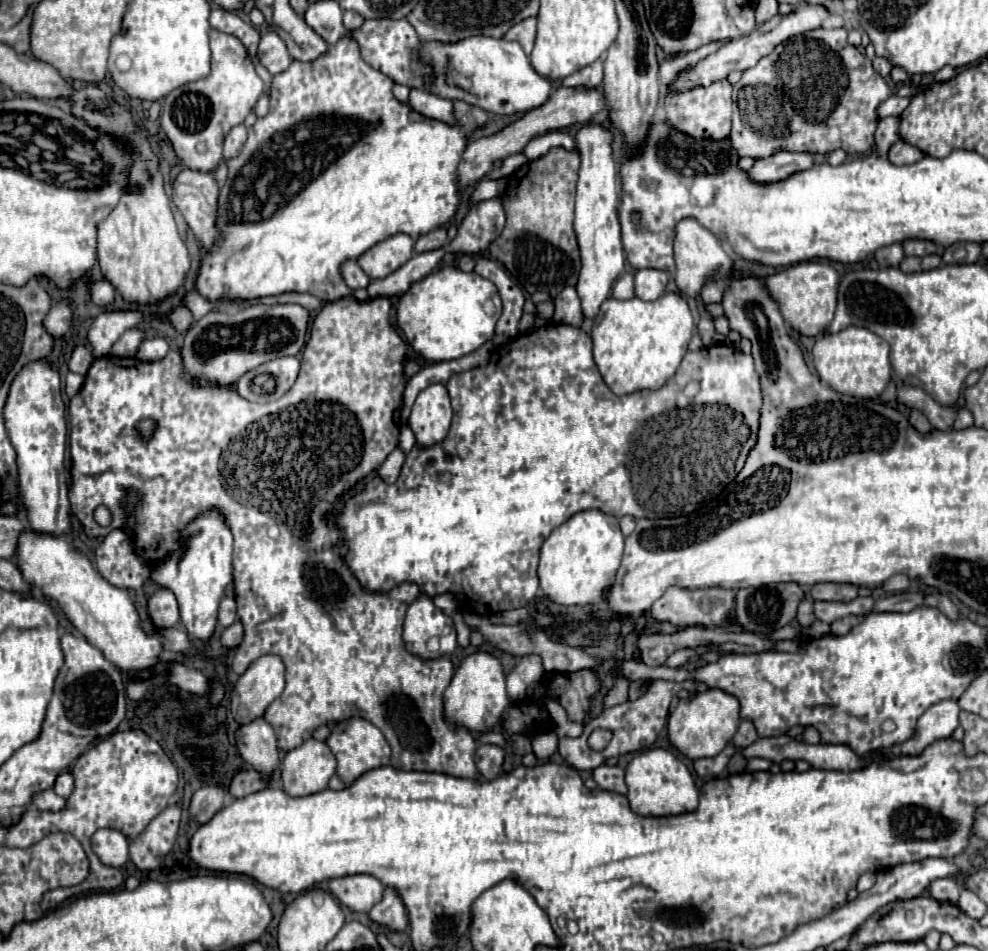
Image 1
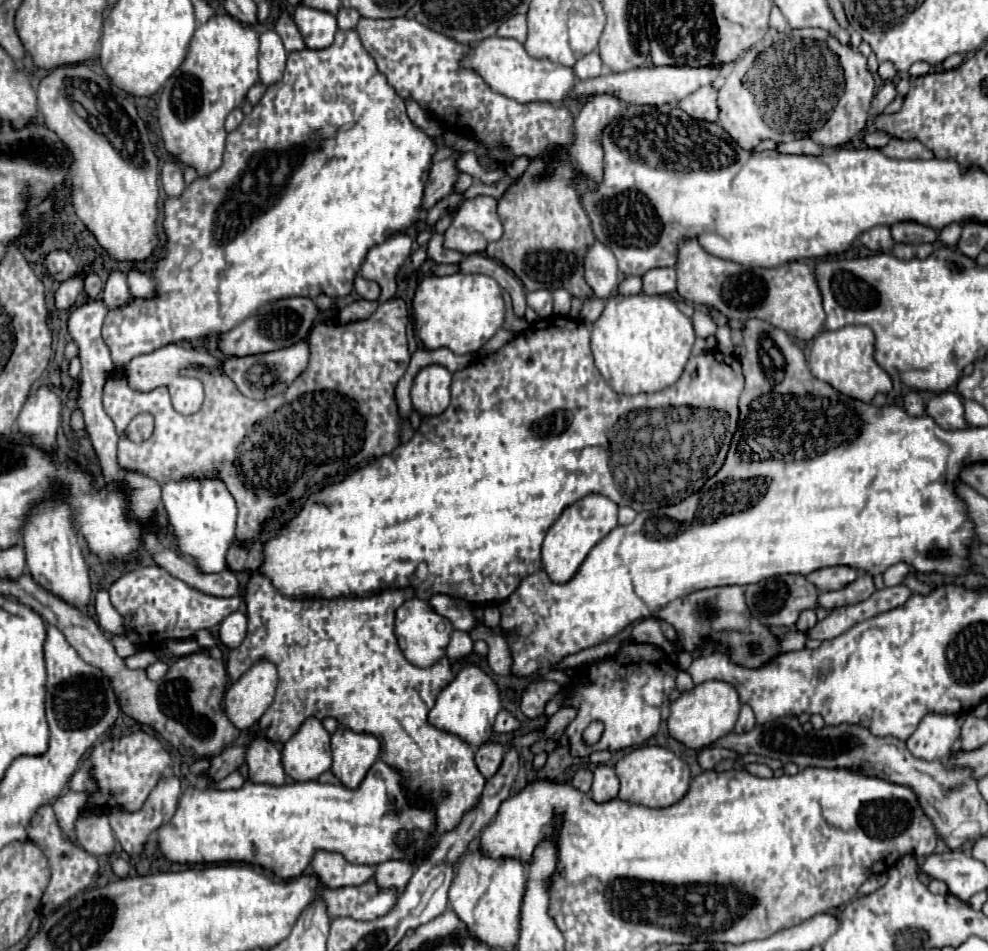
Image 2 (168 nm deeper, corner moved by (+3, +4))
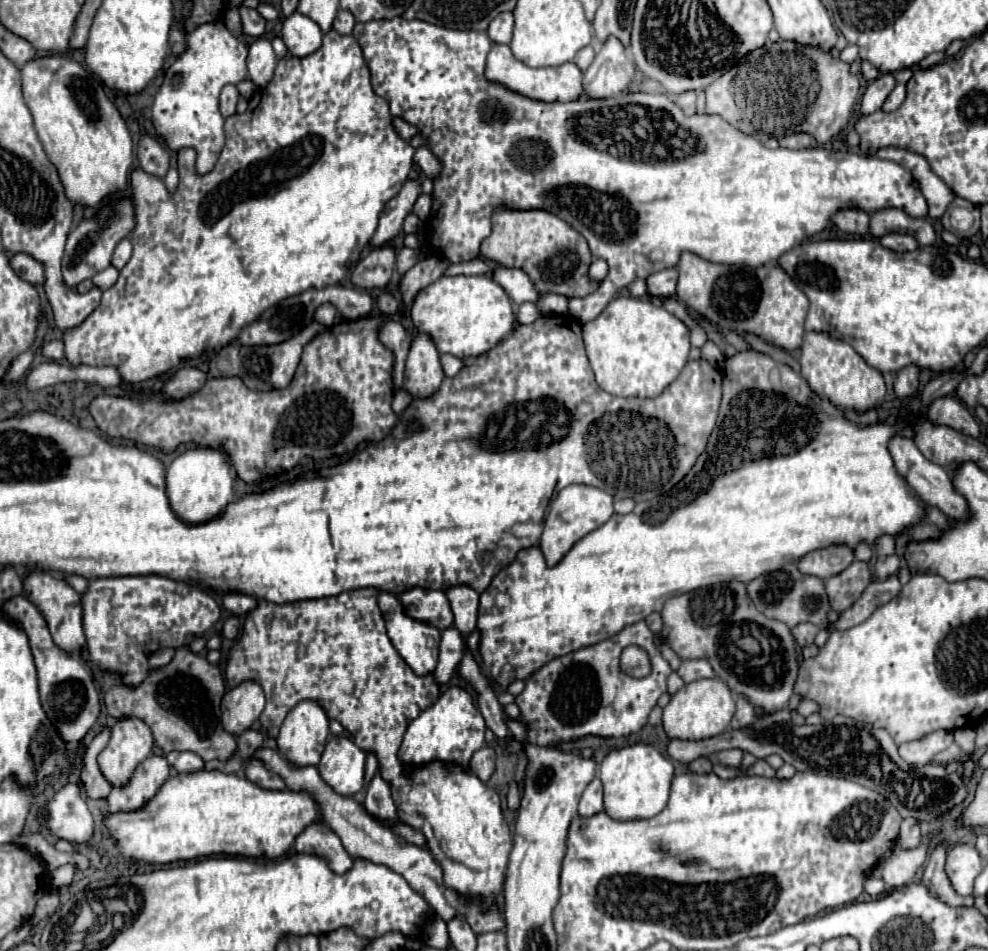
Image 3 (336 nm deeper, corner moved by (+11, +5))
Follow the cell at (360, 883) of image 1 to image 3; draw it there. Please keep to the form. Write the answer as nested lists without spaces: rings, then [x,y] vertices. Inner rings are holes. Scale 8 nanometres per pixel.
[[[317,821],[317,823],[305,827],[297,835],[295,849],[299,853],[313,853],[313,855],[327,857],[329,867],[335,873],[345,873],[353,865],[353,859],[345,853],[341,839],[323,821]]]

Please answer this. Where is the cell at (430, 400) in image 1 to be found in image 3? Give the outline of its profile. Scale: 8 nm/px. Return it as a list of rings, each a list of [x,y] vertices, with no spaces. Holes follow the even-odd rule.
[[[417,333],[409,349],[403,389],[413,397],[427,397],[439,389],[443,377],[435,341],[427,333]]]

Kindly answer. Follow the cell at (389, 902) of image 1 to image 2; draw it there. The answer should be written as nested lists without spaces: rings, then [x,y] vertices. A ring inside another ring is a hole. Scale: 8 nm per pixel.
[[[387,860],[377,866],[375,882],[381,888],[395,888],[397,894],[405,892],[405,886],[409,884],[409,878],[413,876],[415,864],[403,862],[403,860]]]

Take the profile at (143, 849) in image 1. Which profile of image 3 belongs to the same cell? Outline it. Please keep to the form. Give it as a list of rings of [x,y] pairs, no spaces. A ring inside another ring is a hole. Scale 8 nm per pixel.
[[[149,755],[137,769],[133,771],[133,777],[125,783],[125,787],[113,787],[113,791],[107,797],[109,813],[117,811],[135,811],[143,807],[167,781],[169,777],[169,763],[165,757]]]

